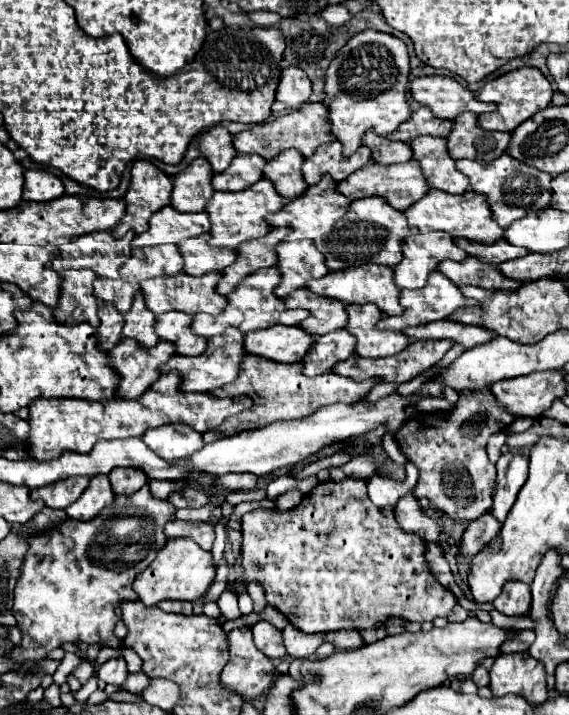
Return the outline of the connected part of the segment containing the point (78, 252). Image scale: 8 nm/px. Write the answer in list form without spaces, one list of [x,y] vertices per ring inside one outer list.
[[[92,232],[88,236],[80,236],[80,240],[62,244],[60,256],[48,262],[48,268],[56,272],[90,268],[102,278],[116,278],[120,264],[124,264],[124,260],[130,256],[130,242],[134,236],[134,232],[128,232],[124,238],[114,238],[110,232]]]

